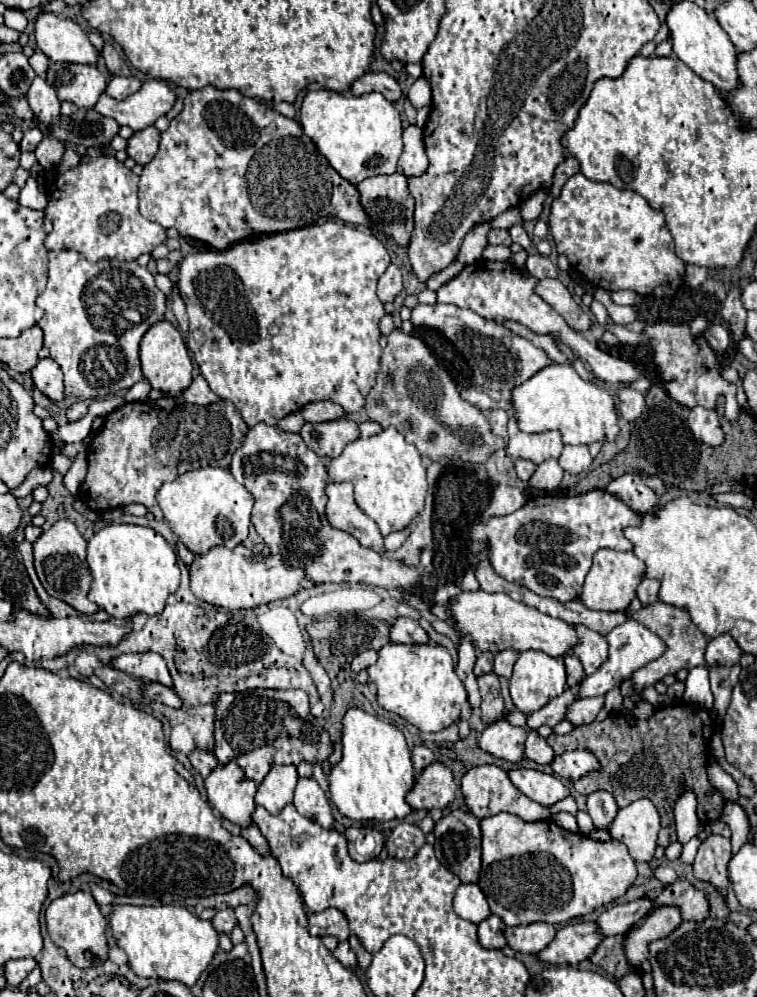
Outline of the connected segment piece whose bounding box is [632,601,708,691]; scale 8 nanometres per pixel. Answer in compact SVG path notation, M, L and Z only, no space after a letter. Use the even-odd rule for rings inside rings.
M656 601L654 605L648 605L644 609L640 609L638 613L632 615L632 619L636 619L638 623L642 623L644 627L648 627L650 631L654 631L656 635L660 635L668 649L662 657L658 657L656 661L644 665L642 669L638 669L634 675L632 675L632 681L634 681L634 687L638 691L642 691L644 687L648 685L654 685L656 681L660 681L664 675L668 673L676 673L680 669L692 669L696 665L706 665L704 663L704 651L706 651L706 645L708 645L708 639L706 635L690 621L688 613L684 609L674 609L672 605L662 605L660 601Z

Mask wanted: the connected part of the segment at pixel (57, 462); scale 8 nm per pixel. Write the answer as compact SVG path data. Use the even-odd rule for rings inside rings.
M62 453L54 455L54 459L52 459L52 469L58 471L60 475L66 475L66 471L70 469L70 465L72 465L72 461L66 455L62 455Z

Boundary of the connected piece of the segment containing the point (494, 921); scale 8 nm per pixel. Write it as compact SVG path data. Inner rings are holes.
M490 915L482 923L478 923L478 941L486 949L502 949L506 945L504 939L504 921L500 917Z

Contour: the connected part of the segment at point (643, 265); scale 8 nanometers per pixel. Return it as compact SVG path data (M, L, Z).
M576 173L566 181L560 197L552 201L550 233L558 253L566 255L570 265L574 265L596 287L608 291L630 289L640 295L668 297L684 283L684 261L674 253L674 239L666 227L664 213L654 211L636 191L616 189L610 183L590 181L582 173Z

